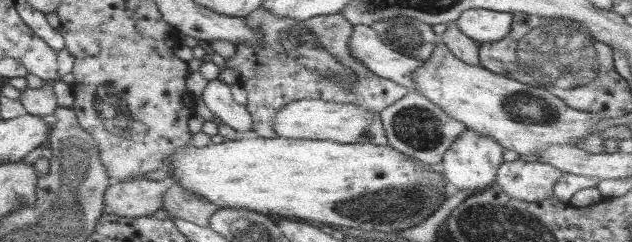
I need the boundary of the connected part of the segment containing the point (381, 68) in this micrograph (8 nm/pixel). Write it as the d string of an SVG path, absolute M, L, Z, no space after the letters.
M359 24L353 27L353 33L349 37L349 50L351 58L364 64L369 71L407 87L411 93L416 92L413 75L424 62L386 46L372 26Z

